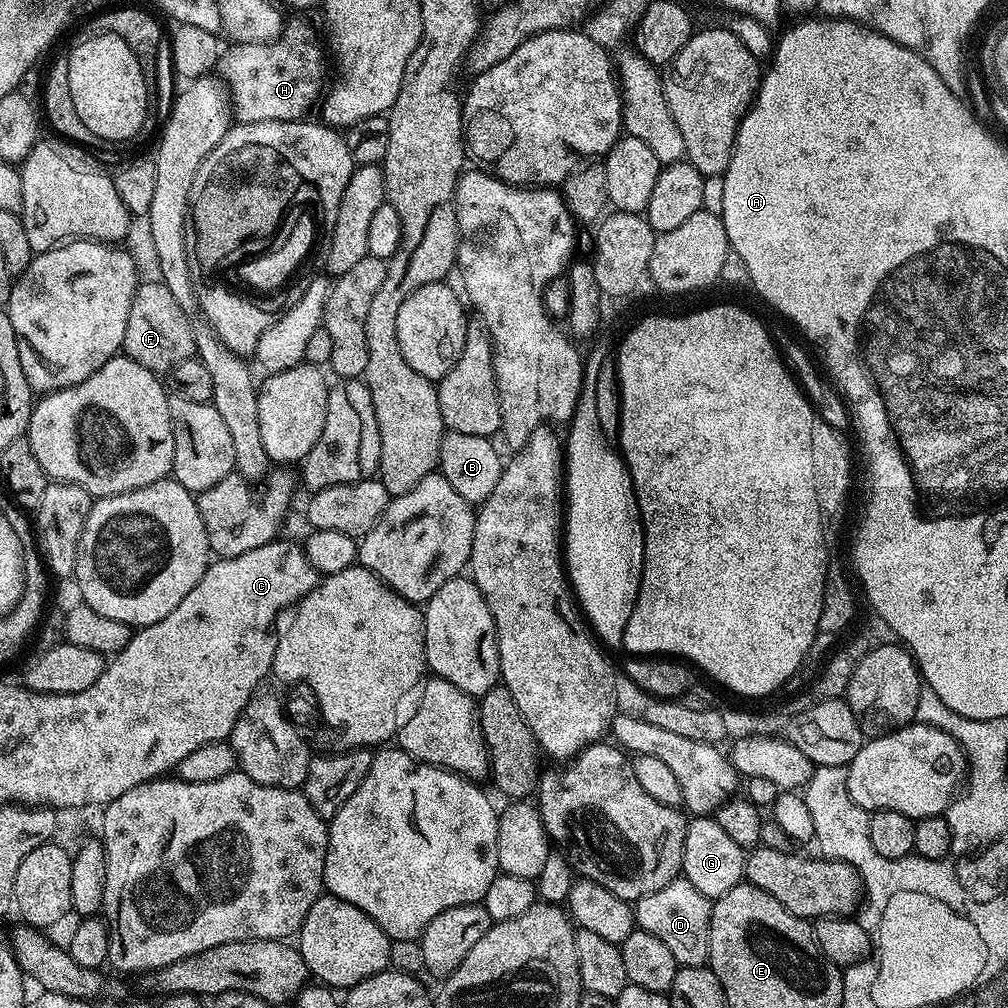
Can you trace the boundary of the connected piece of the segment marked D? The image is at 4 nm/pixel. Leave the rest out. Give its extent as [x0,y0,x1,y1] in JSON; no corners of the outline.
[634,878,712,968]

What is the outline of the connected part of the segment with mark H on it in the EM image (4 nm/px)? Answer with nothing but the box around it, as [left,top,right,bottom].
[218,20,326,123]

